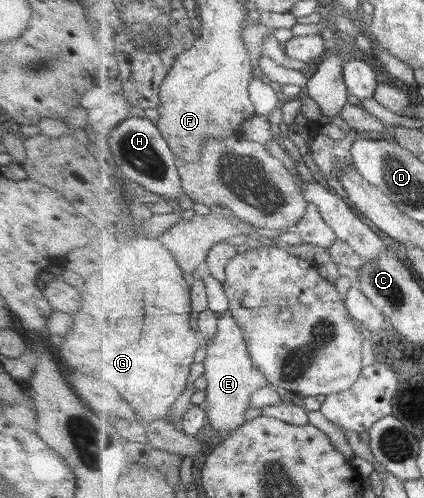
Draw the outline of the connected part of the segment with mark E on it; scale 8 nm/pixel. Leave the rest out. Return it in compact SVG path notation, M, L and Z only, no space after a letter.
M230 310L219 316L218 333L205 345L204 361L205 378L207 379L206 402L208 405L208 420L221 439L232 435L232 432L246 423L246 411L251 409L252 394L258 390L270 387L266 377L254 364L249 353L249 345L245 339L245 331L238 325Z

